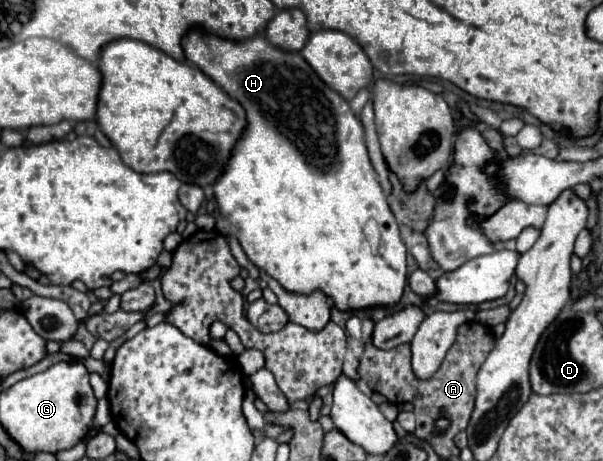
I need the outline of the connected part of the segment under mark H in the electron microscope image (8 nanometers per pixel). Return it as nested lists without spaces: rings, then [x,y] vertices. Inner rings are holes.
[[[193,30],[191,34],[187,34],[183,38],[183,50],[185,50],[187,60],[197,64],[213,82],[217,82],[227,94],[231,94],[247,110],[247,120],[249,120],[247,130],[243,132],[243,138],[239,138],[239,142],[235,144],[235,154],[231,156],[231,162],[227,162],[227,170],[225,170],[223,178],[219,178],[219,182],[215,182],[215,186],[213,186],[219,215],[221,218],[226,219],[225,224],[230,228],[230,233],[239,240],[239,244],[245,250],[247,258],[257,268],[261,268],[271,278],[275,278],[287,292],[311,294],[315,290],[321,290],[327,298],[333,300],[335,308],[339,308],[341,312],[361,310],[361,308],[375,308],[375,306],[393,308],[395,304],[399,304],[399,300],[403,296],[405,282],[407,282],[407,248],[405,248],[405,244],[403,244],[403,240],[399,236],[399,226],[395,222],[395,216],[393,216],[393,212],[391,212],[391,208],[387,204],[387,198],[385,198],[385,194],[383,194],[383,190],[381,190],[381,186],[377,182],[375,170],[373,170],[373,166],[369,162],[369,154],[367,154],[367,148],[365,148],[363,126],[357,120],[357,116],[353,114],[353,110],[349,108],[349,104],[335,90],[331,90],[315,74],[315,70],[311,70],[311,66],[303,60],[303,56],[299,52],[285,52],[285,50],[279,50],[279,48],[271,46],[263,38],[263,34],[257,34],[255,38],[249,38],[249,40],[243,40],[243,42],[231,42],[231,40],[223,40],[223,38],[211,36],[211,34],[201,34],[201,30]],[[371,218],[379,224],[379,230],[381,230],[381,246],[379,246],[377,254],[371,252],[371,246],[369,246],[369,242],[365,238],[365,232],[363,232],[363,226]]]

